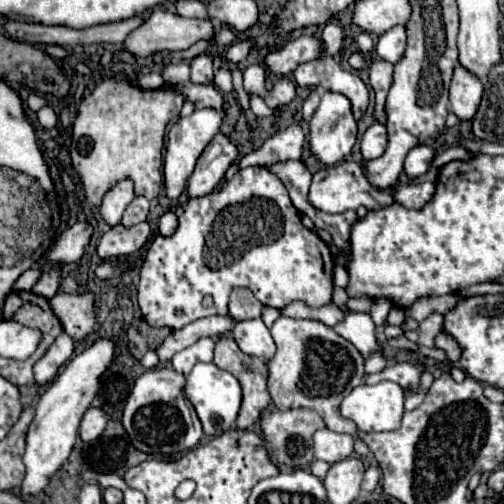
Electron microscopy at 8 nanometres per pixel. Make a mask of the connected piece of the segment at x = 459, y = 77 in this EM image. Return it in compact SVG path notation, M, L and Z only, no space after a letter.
M458 64L450 84L450 112L454 112L460 122L470 122L480 106L482 92L482 82Z

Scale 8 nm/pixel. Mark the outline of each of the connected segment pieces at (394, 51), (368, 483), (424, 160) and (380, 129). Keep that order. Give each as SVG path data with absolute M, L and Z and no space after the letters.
M396 26L394 30L388 30L386 34L382 34L376 46L378 56L390 64L398 64L404 56L404 50L406 50L406 28L404 26Z
M370 466L364 474L364 482L362 482L362 490L366 492L372 492L376 486L378 486L378 480L380 480L380 470L376 466Z
M418 144L418 146L414 146L414 148L408 152L408 156L406 156L404 172L406 172L408 176L412 176L412 178L426 174L426 170L430 168L430 162L432 162L434 154L436 154L436 150L434 150L432 146L428 146L428 144Z
M380 122L372 124L372 126L364 132L362 144L360 144L360 146L362 146L362 156L364 156L364 160L374 160L374 158L378 158L378 156L384 152L386 142L388 142L386 126L380 124Z

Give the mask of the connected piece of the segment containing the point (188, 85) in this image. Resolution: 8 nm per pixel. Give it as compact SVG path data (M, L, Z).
M184 82L184 84L178 84L178 88L186 96L186 100L192 100L196 104L196 108L214 108L214 110L222 110L224 108L222 92L214 84L196 86L192 82Z

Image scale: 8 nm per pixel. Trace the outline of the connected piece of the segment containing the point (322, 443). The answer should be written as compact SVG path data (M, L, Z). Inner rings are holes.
M322 428L314 434L314 456L318 460L336 464L348 456L352 456L354 446L352 438L348 434L338 434L328 428Z

